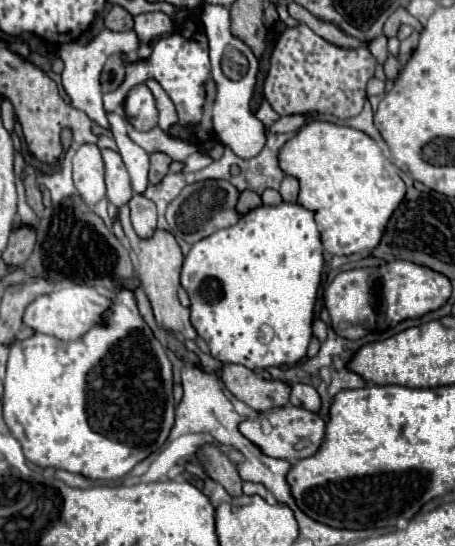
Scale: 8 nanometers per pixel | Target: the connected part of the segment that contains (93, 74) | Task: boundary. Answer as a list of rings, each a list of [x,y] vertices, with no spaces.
[[[103,29],[97,37],[93,37],[87,45],[79,45],[79,43],[65,43],[59,47],[59,55],[65,63],[65,69],[61,73],[61,79],[63,79],[63,87],[67,91],[67,95],[71,97],[71,105],[75,109],[81,109],[89,115],[89,119],[93,123],[97,123],[101,129],[111,129],[109,121],[107,121],[107,115],[105,115],[105,109],[103,109],[103,101],[101,101],[101,69],[107,61],[107,57],[111,53],[131,53],[131,51],[137,51],[139,47],[139,39],[133,31],[111,31],[111,29]]]

